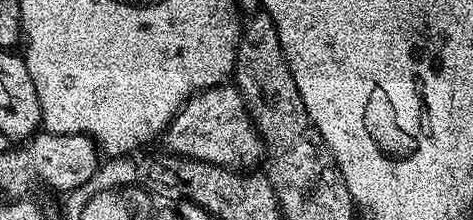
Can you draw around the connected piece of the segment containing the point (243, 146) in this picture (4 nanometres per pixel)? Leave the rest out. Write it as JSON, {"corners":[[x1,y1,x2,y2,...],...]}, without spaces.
{"corners":[[233,84,212,86,194,94,163,132,164,142,176,157,199,159,238,172,252,171,260,162,262,165,267,154,243,96]]}

